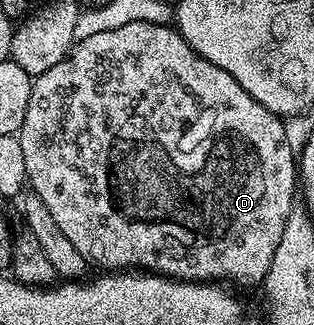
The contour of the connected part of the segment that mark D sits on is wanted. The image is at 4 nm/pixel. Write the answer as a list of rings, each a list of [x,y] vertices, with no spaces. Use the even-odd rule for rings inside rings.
[[[149,22],[127,23],[123,27],[116,27],[111,31],[102,31],[97,35],[90,36],[84,42],[76,44],[69,55],[71,56],[71,69],[87,69],[87,81],[83,81],[83,93],[79,93],[79,77],[75,77],[75,73],[71,73],[71,81],[75,81],[75,85],[71,85],[71,113],[63,113],[63,125],[51,125],[51,145],[21,145],[21,152],[25,155],[28,186],[45,202],[45,207],[49,207],[53,220],[57,222],[57,227],[61,227],[61,231],[65,231],[65,239],[69,239],[69,243],[73,243],[73,247],[77,247],[77,251],[81,251],[81,255],[92,266],[100,265],[98,268],[103,271],[143,270],[158,273],[160,277],[174,277],[176,281],[205,281],[208,283],[214,282],[216,279],[223,279],[219,277],[232,277],[239,285],[262,286],[267,280],[269,263],[273,263],[277,243],[281,243],[281,234],[285,231],[285,219],[289,219],[289,211],[296,204],[297,153],[296,150],[289,147],[289,139],[285,139],[284,118],[269,111],[261,103],[257,103],[257,99],[253,99],[253,95],[249,95],[249,91],[245,91],[245,87],[241,87],[241,83],[237,83],[237,79],[233,79],[233,75],[229,71],[221,71],[221,67],[209,63],[209,59],[197,55],[197,51],[193,51],[193,47],[189,47],[189,43],[185,43],[178,28],[171,25],[158,25]]]

